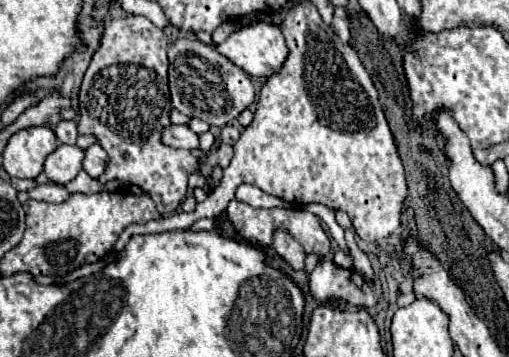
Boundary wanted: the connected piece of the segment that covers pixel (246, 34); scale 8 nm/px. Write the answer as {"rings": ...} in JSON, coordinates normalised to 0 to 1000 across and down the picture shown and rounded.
{"rings":[[[507,59],[507,64],[495,64],[495,70],[472,76],[456,98],[448,98],[448,109],[440,120],[432,120],[424,137],[444,165],[452,165],[464,188],[479,193],[495,216],[530,216],[534,204],[542,204],[542,193],[550,193],[550,182],[566,160],[566,132],[562,132],[562,115],[558,115],[550,76],[530,70],[523,59]]]}

